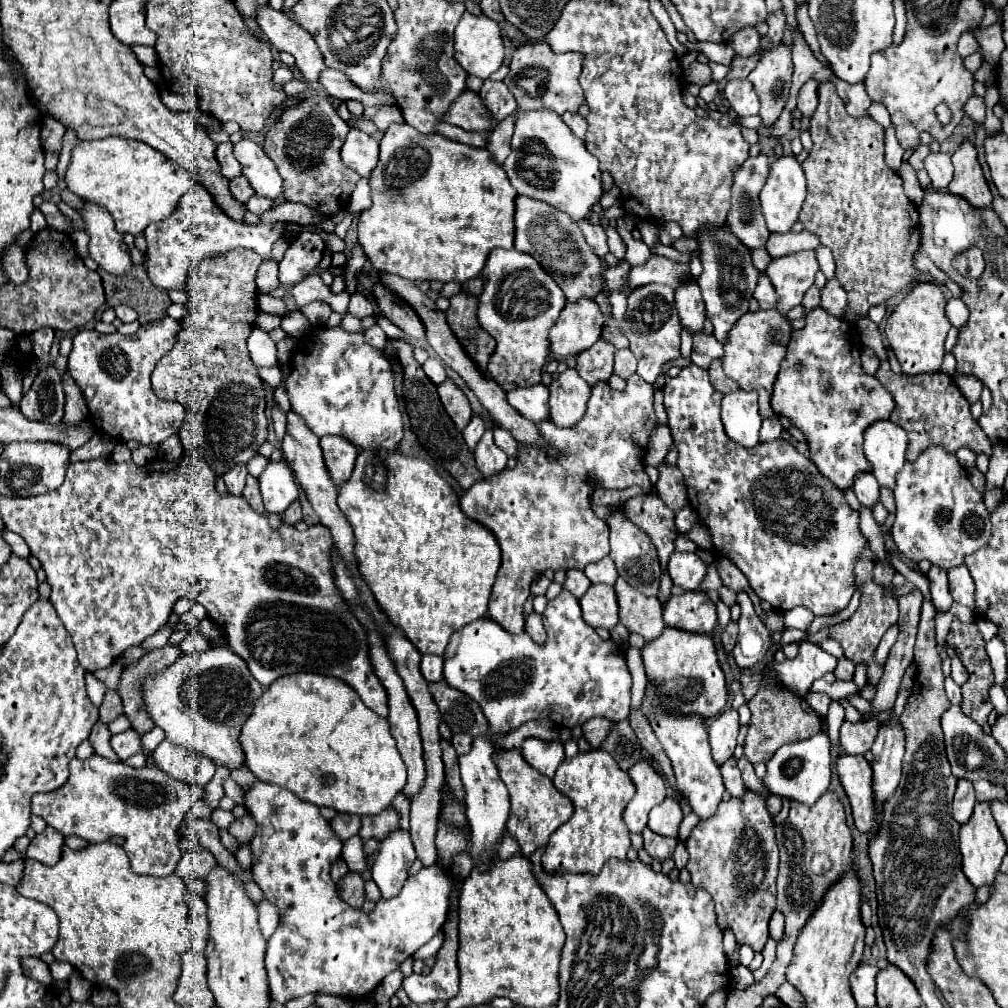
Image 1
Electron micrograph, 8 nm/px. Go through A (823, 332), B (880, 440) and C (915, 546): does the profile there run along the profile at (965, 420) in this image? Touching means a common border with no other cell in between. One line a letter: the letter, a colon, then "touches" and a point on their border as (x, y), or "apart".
A: touches (889, 393)
B: touches (906, 435)
C: touches (930, 447)

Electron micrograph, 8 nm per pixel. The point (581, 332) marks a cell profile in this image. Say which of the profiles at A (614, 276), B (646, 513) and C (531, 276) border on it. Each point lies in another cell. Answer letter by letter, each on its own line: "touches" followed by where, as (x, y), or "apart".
A: apart
B: apart
C: touches (551, 327)

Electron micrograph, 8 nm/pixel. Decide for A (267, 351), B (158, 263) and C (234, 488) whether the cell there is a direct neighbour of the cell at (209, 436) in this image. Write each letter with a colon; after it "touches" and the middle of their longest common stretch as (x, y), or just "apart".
A: touches (247, 348)
B: touches (220, 253)
C: touches (233, 467)

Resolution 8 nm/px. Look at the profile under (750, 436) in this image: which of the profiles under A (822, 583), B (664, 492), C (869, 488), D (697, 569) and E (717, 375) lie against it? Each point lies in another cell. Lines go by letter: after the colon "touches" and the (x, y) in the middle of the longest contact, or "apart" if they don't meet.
A: touches (725, 430)
B: apart
C: apart
D: apart
E: touches (731, 391)

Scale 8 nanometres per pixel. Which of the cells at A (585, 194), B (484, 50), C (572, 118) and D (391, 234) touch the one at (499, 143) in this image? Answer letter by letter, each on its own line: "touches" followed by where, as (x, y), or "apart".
A: touches (510, 140)
B: apart
C: apart
D: touches (492, 154)

